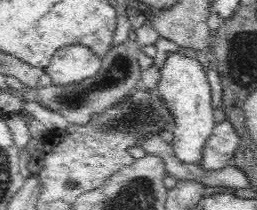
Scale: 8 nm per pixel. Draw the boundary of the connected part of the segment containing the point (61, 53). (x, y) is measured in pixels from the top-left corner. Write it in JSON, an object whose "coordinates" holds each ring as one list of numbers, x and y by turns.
{"coordinates":[[71,45,54,51,51,62,44,69,55,83,77,81,81,77,95,75,100,61,85,47]]}

